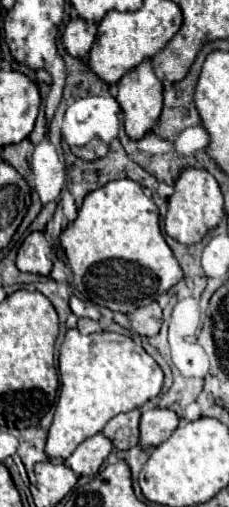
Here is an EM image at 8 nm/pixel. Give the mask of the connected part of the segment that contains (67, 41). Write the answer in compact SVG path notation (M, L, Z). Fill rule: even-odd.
M80 17L70 21L62 35L62 43L66 51L78 59L86 59L94 39L96 39L96 23L80 19Z

